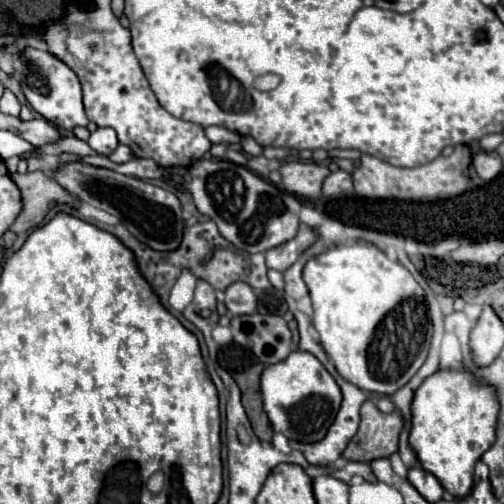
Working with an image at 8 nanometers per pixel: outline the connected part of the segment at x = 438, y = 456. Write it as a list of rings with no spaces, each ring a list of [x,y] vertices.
[[[438,369],[416,389],[412,399],[412,429],[410,429],[410,447],[414,449],[420,465],[432,473],[442,487],[454,497],[466,497],[472,491],[474,465],[476,461],[492,447],[496,441],[496,413],[500,413],[500,401],[492,393],[492,385],[484,385],[474,373],[462,369]]]

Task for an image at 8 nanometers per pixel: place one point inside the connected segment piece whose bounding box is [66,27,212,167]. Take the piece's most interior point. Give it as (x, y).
(116, 95)

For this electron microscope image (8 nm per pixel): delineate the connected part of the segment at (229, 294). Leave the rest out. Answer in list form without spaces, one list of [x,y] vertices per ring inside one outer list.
[[[236,281],[226,289],[226,307],[232,315],[250,315],[256,311],[256,295],[250,285]]]

